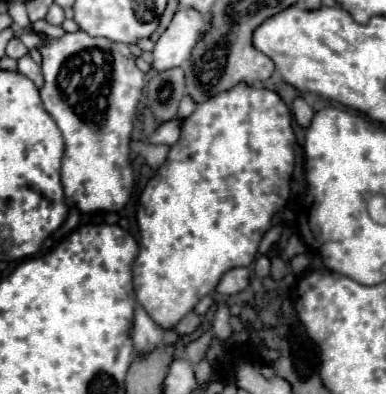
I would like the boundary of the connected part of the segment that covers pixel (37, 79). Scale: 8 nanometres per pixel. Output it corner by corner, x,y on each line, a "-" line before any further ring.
25,55
25,57
21,57
21,59
17,61
17,71
23,73
25,77
29,77
37,87
41,87
41,83
43,83
43,79
41,79
41,69
37,67
37,63
33,61
31,55

